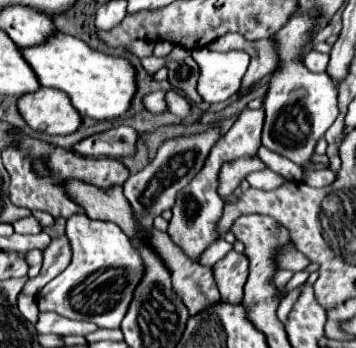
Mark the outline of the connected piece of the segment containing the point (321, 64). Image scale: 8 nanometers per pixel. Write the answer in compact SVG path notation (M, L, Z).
M311 51L311 53L307 55L307 65L309 65L311 71L317 71L317 73L327 71L329 55L323 55L323 53L319 53L319 51Z

